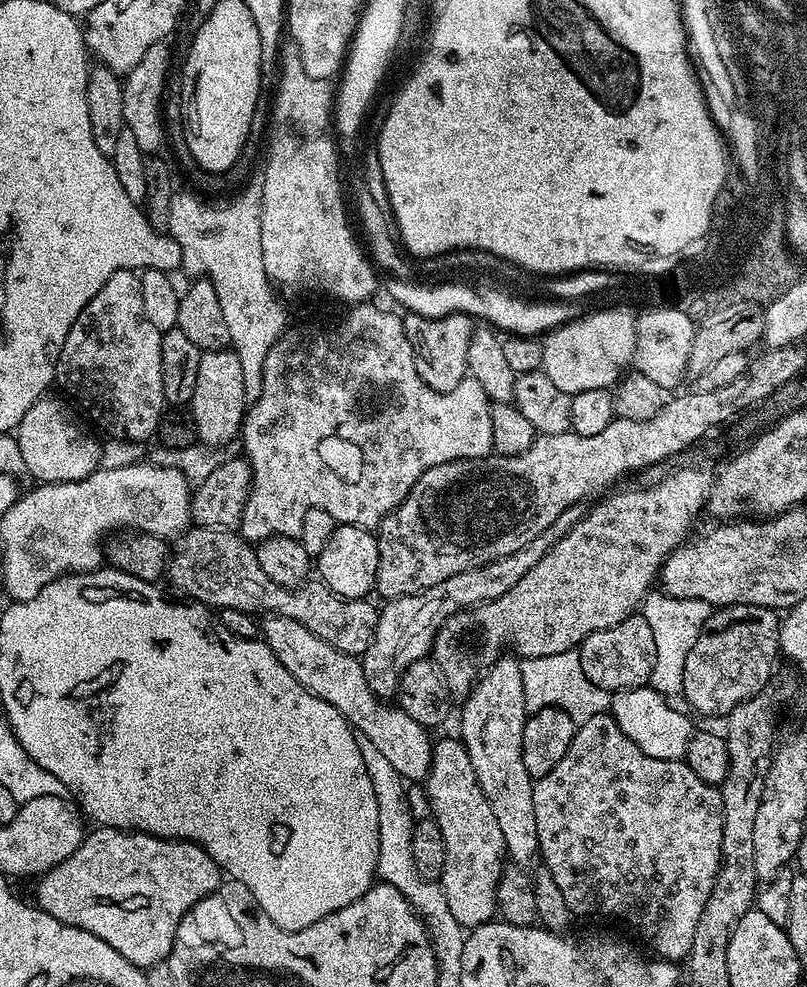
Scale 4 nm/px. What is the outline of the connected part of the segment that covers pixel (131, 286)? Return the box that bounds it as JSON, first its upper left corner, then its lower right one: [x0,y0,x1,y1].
[55,270,166,440]

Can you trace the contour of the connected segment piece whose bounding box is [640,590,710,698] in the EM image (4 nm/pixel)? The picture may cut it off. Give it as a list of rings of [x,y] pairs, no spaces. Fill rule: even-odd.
[[[660,590],[651,591],[644,597],[640,614],[650,624],[657,647],[655,666],[651,671],[649,687],[665,698],[682,694],[682,672],[688,652],[705,629],[710,618],[710,606],[698,599],[680,599],[668,596]]]

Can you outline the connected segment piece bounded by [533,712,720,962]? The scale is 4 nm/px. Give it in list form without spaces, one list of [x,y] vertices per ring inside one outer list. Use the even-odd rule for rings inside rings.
[[[599,712],[594,718],[583,721],[577,727],[574,738],[570,742],[570,750],[550,771],[539,777],[533,786],[533,812],[534,821],[537,823],[537,842],[539,844],[539,859],[543,867],[558,882],[558,890],[562,890],[562,898],[566,898],[566,906],[577,917],[580,916],[617,916],[625,920],[650,947],[661,960],[676,962],[676,834],[682,836],[696,836],[704,834],[706,830],[712,830],[716,836],[718,828],[718,797],[720,789],[715,784],[702,782],[694,770],[684,760],[663,760],[662,758],[650,758],[642,754],[642,750],[616,724],[616,720],[608,712]]]

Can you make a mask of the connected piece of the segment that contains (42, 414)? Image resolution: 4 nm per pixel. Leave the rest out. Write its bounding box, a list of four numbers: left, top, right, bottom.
[14,394,102,482]

